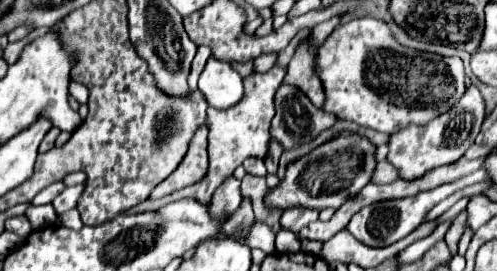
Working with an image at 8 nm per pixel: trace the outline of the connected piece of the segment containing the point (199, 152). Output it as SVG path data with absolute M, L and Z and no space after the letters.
M199 128L189 144L189 150L179 164L179 168L165 180L161 182L153 192L151 200L163 198L167 194L173 194L175 190L181 190L185 186L197 184L201 178L207 174L207 128Z

